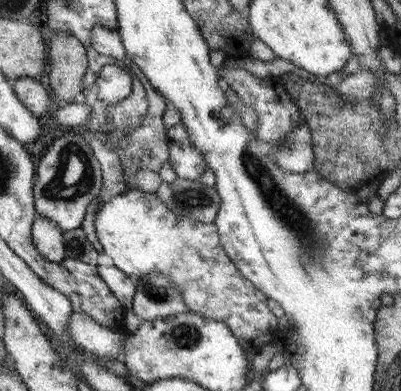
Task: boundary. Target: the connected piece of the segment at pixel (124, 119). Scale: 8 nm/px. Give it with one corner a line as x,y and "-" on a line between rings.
133,75
132,92
119,104
108,107
108,115
117,128
134,130
141,125
148,112
148,99
145,88
140,81

